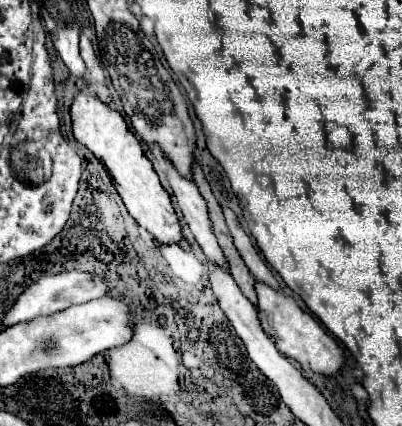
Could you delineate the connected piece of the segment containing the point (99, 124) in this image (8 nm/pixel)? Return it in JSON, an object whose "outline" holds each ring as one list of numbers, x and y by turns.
{"outline":[[81,91,75,95,75,101,71,105,71,119,73,119,75,139,81,145,85,145,89,151,93,151,99,157,99,161,107,167,129,215,143,229,147,229,159,243,177,245,183,239,183,233,181,233,181,225,179,225,177,213,173,209,171,197,159,183,159,177,157,177,151,161,145,157,141,143,131,133,127,121,115,109,101,103,89,91]]}

